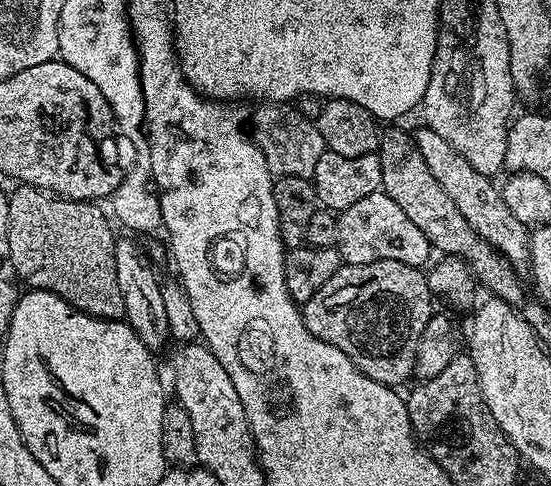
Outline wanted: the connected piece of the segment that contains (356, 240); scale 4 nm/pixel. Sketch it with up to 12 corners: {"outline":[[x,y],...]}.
{"outline":[[382,191],[338,214],[349,265],[423,267],[429,239]]}

